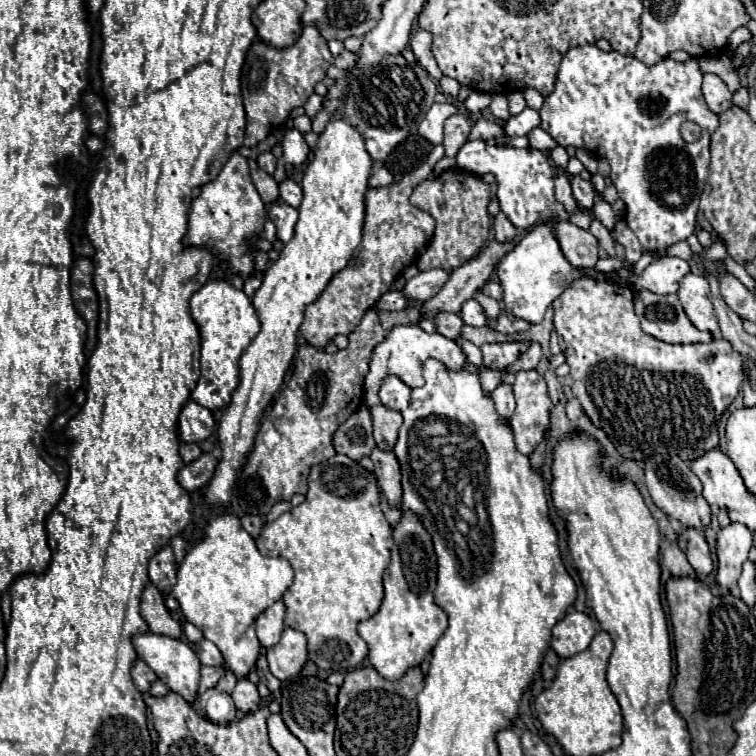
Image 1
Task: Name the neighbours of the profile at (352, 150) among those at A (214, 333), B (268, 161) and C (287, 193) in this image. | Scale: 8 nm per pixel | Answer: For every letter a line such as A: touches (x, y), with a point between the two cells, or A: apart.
A: touches (243, 353)
B: apart
C: touches (302, 196)

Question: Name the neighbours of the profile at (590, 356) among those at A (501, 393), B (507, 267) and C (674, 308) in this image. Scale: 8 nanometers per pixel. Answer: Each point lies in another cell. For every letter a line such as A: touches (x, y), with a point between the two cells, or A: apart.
A: apart
B: touches (565, 289)
C: touches (657, 337)

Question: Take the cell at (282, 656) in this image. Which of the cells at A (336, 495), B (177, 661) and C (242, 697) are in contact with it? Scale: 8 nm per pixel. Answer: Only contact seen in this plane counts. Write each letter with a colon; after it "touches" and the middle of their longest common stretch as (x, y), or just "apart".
A: touches (304, 636)
B: apart
C: apart

